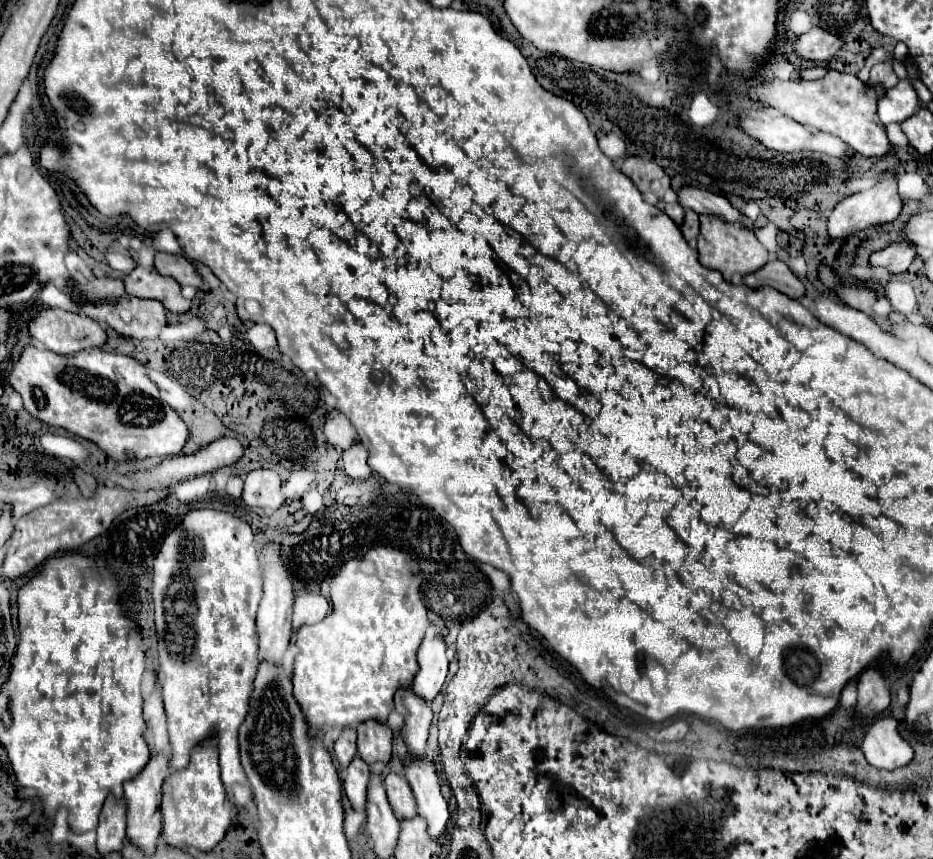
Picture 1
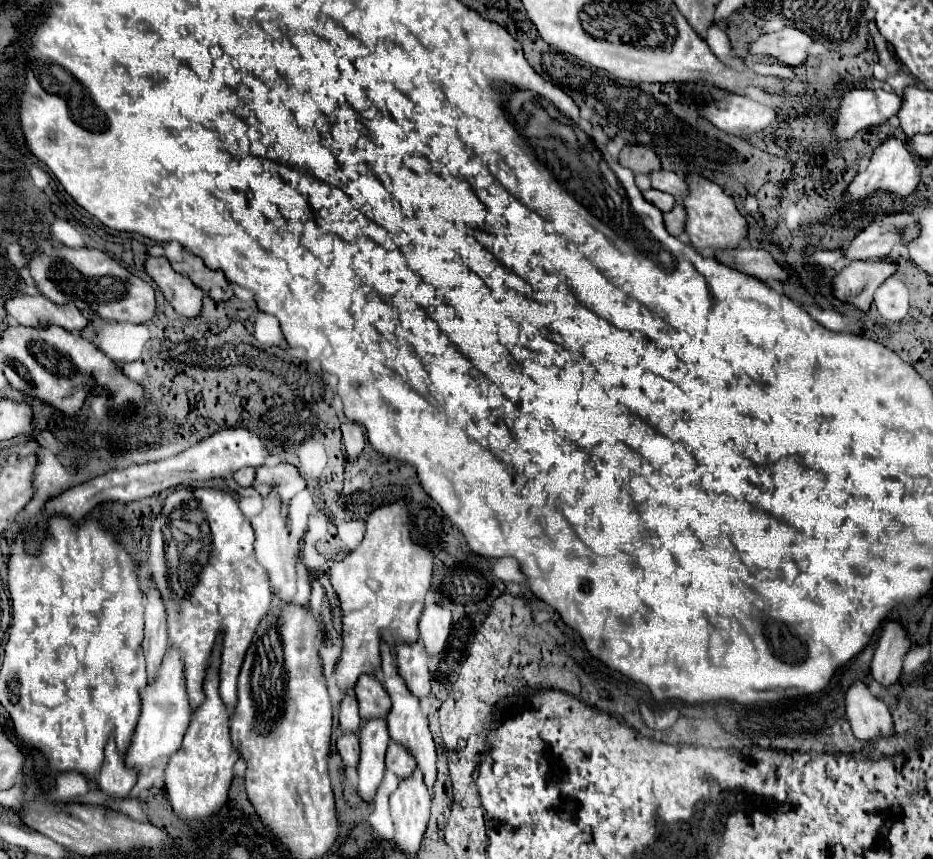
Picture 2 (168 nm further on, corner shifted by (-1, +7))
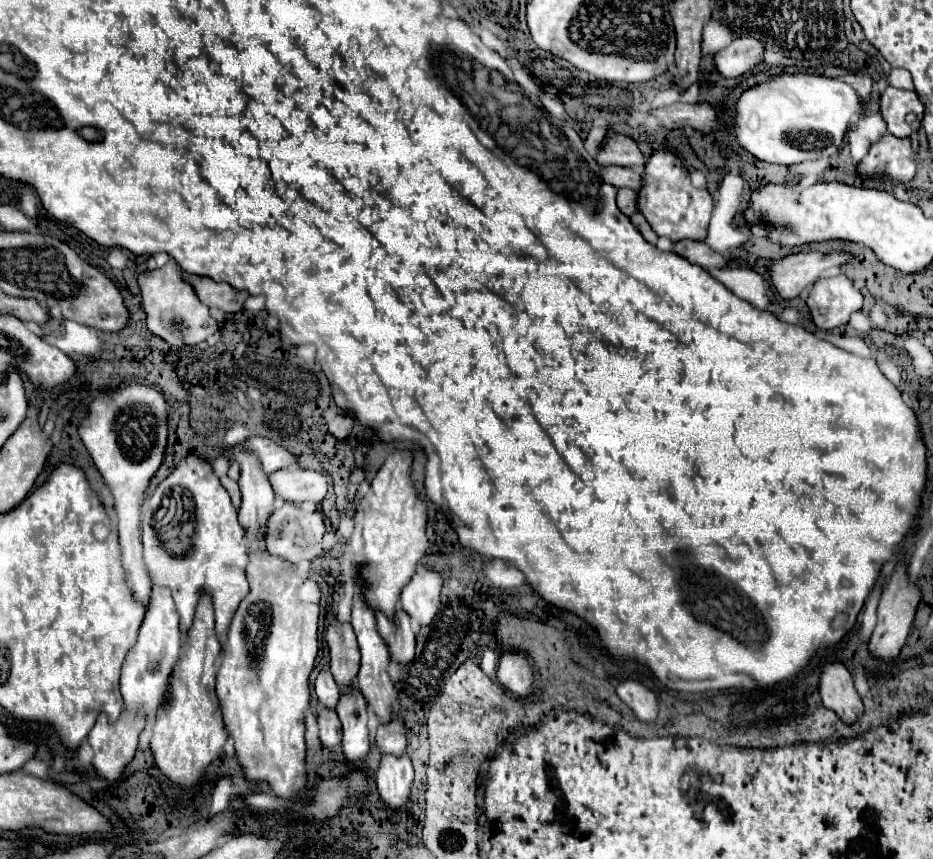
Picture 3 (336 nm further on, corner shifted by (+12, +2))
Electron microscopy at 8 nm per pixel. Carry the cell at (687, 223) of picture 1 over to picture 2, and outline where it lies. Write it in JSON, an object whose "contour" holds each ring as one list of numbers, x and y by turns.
{"contour":[[677,204,671,212,665,214,665,226,669,230,669,234,673,236,683,236,685,232,685,222,687,222,687,212,685,212,685,206]]}

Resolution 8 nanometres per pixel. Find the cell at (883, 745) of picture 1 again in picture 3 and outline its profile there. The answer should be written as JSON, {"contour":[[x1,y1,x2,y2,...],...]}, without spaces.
{"contour":[[826,663,818,685,824,707,836,711,844,723,852,723,864,711,862,699,854,689,850,671,842,663]]}

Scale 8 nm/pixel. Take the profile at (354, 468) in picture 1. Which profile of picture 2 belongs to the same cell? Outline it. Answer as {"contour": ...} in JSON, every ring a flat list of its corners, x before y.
{"contour":[[347,422,347,424,341,424,341,432,343,432,343,446,345,446,345,452,349,454,349,458,361,456,363,446,365,446,363,428,359,424]]}

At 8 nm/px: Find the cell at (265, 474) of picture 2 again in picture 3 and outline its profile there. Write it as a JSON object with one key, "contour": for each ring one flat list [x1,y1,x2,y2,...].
{"contour":[[302,467,282,469,270,475,272,489,278,497,294,503,302,501,322,501,328,491,328,481,318,471,308,471]]}

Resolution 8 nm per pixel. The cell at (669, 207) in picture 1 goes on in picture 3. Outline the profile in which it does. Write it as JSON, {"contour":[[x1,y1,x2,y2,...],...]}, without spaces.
{"contour":[[618,189,618,207,622,209,624,215,632,215,636,209,636,193,630,189]]}

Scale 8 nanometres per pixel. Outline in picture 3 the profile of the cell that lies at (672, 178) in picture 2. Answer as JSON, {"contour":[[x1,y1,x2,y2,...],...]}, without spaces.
{"contour":[[618,165,602,167,602,179,604,179,604,183,610,183,614,187,628,187,634,191,638,191,642,185,640,173,628,169,628,167,618,167]]}

